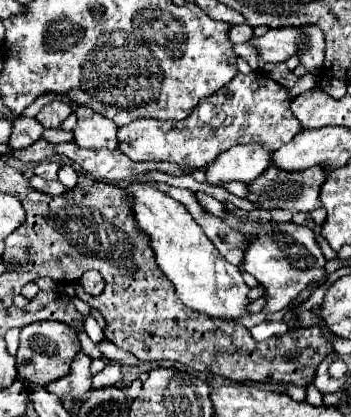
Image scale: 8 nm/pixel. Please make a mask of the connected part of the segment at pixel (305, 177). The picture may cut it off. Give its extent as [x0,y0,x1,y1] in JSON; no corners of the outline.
[245,166,327,214]

